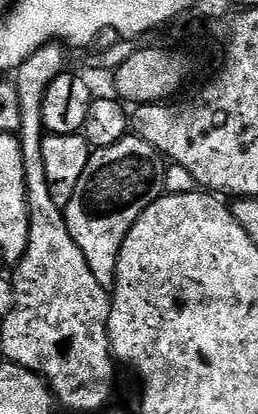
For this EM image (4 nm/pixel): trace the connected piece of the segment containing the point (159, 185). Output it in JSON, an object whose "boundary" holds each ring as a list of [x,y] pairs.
{"boundary":[[[126,135],[119,143],[93,149],[89,154],[87,171],[83,171],[71,203],[63,208],[71,239],[75,239],[79,251],[83,251],[87,267],[91,267],[104,289],[112,290],[117,283],[119,255],[131,227],[135,227],[139,215],[165,193],[166,164],[166,158],[151,147],[151,143],[136,135]]]}

